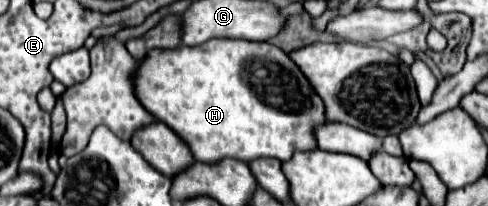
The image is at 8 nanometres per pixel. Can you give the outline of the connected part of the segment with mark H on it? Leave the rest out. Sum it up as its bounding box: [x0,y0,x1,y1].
[136,38,328,164]

